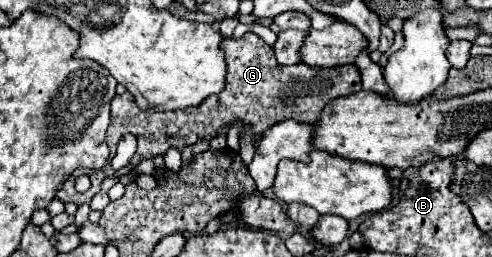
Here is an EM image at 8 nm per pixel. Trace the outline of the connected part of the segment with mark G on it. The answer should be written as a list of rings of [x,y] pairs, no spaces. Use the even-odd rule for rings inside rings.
[[[244,34],[242,38],[226,38],[222,40],[222,52],[226,56],[228,74],[226,74],[226,88],[204,100],[200,106],[186,108],[186,110],[174,110],[174,112],[152,112],[142,110],[134,104],[134,96],[130,92],[124,92],[122,96],[114,96],[112,100],[112,112],[110,112],[110,126],[106,132],[106,144],[110,148],[110,154],[116,154],[116,144],[124,134],[134,134],[138,140],[138,150],[132,158],[132,162],[122,168],[120,172],[112,170],[112,166],[104,166],[98,170],[86,170],[84,174],[92,180],[92,188],[84,194],[78,194],[74,190],[74,180],[80,176],[76,170],[64,186],[56,192],[56,198],[60,202],[74,202],[90,204],[90,200],[100,192],[100,184],[108,176],[120,176],[132,170],[142,160],[152,160],[154,156],[164,156],[168,148],[182,150],[184,146],[192,146],[198,140],[212,140],[220,134],[224,126],[232,126],[236,122],[242,122],[240,134],[250,130],[252,134],[252,146],[258,146],[258,140],[262,134],[272,128],[272,124],[278,124],[282,120],[294,118],[298,122],[316,122],[322,114],[322,108],[340,96],[350,96],[360,92],[360,72],[356,66],[338,66],[338,68],[310,68],[306,64],[294,64],[294,66],[282,66],[276,62],[274,48],[268,46],[258,34]]]

